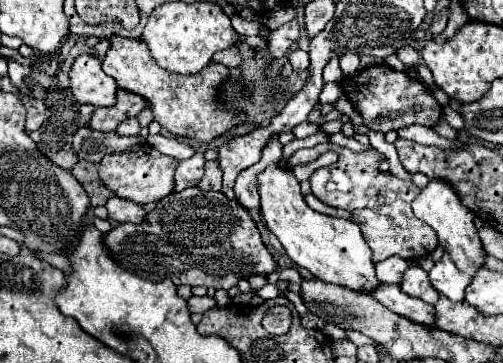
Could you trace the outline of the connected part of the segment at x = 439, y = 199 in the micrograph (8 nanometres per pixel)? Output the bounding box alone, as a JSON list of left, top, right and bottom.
[412,179,486,301]

